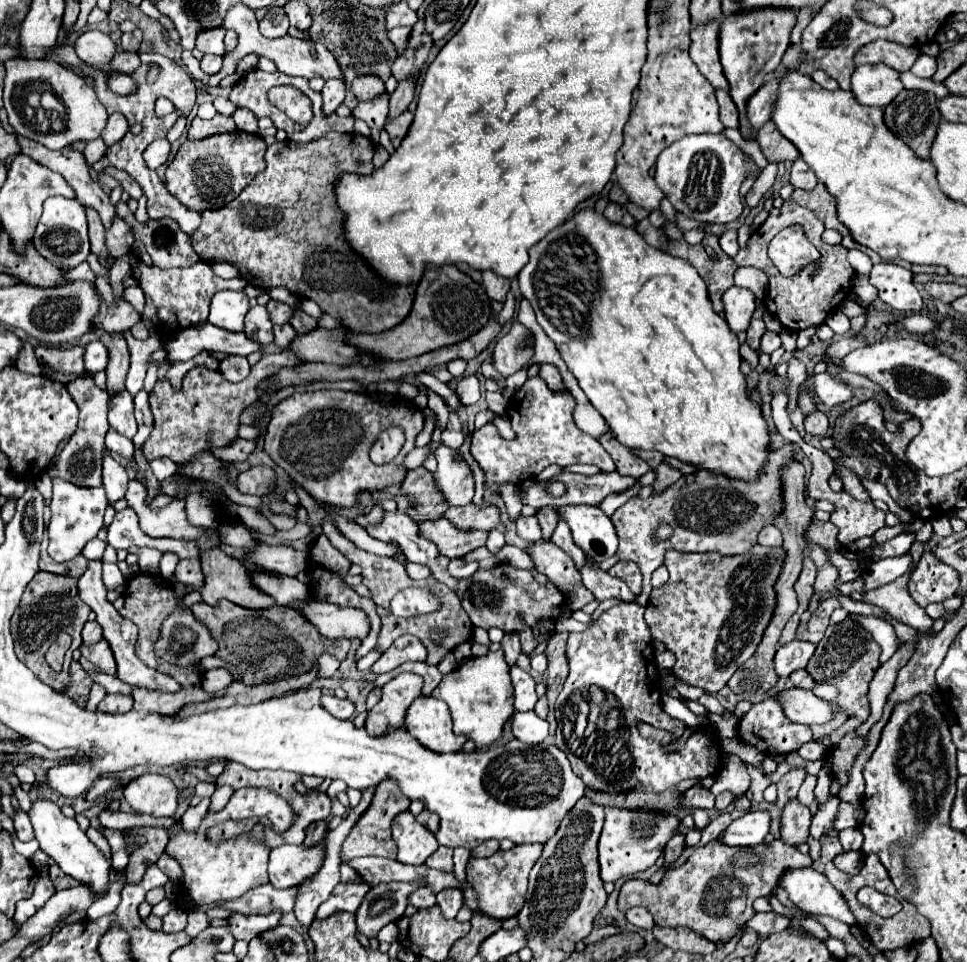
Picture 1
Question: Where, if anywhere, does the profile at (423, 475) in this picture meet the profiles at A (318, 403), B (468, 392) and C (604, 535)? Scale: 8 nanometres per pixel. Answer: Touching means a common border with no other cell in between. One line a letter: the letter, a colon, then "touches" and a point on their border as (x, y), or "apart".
A: touches (401, 483)
B: apart
C: apart

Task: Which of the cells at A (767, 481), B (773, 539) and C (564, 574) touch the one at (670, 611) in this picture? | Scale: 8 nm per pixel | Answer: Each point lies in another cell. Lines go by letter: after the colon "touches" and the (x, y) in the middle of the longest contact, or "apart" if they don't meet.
A: touches (707, 551)
B: touches (769, 546)
C: apart

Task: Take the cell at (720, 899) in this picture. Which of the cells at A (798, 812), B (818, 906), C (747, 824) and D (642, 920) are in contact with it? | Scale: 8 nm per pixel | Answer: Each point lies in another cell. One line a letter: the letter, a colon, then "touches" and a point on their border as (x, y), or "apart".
A: touches (787, 842)
B: touches (795, 868)
C: touches (738, 846)
D: touches (647, 909)

